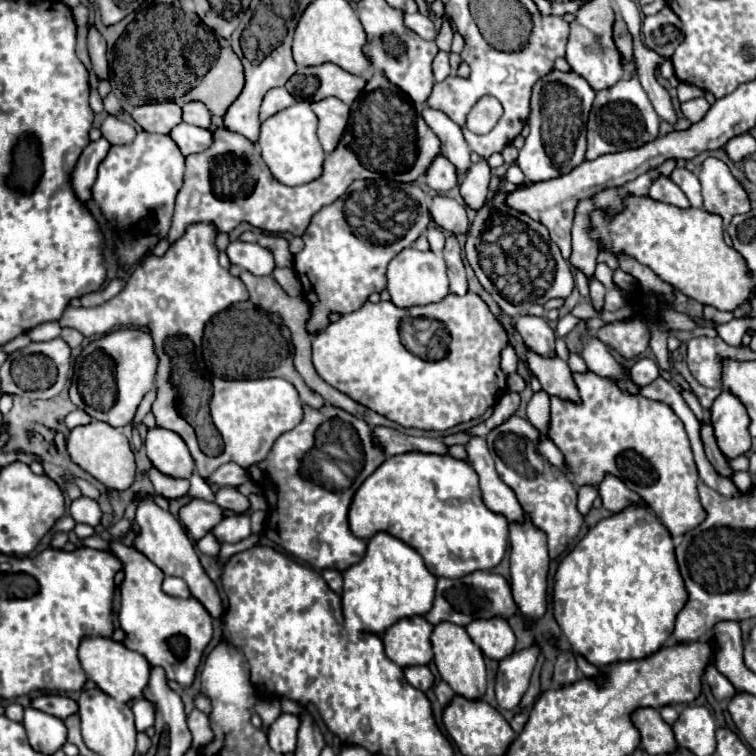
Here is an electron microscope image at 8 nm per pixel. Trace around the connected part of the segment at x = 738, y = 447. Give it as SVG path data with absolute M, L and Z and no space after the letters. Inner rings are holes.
M723 390L719 398L711 406L711 420L717 436L717 444L727 458L741 456L751 448L751 434L749 434L749 414L743 402Z

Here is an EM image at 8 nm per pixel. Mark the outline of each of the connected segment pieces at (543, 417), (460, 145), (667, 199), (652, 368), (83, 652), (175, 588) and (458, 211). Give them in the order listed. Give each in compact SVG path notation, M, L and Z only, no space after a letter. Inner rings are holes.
M545 390L535 392L531 402L527 404L527 420L541 432L547 436L549 430L549 394Z
M433 108L423 110L423 118L427 126L439 136L441 154L457 168L457 174L465 174L471 168L471 160L469 146L465 144L461 128L457 128L457 124L453 124L453 120L449 120L443 112L437 112Z
M661 176L661 180L655 180L653 182L653 186L649 190L649 196L653 200L665 202L665 204L673 204L677 208L691 208L687 196L667 176Z
M639 358L631 366L629 374L631 374L631 380L637 386L647 386L647 384L651 384L657 378L657 364L653 360L649 360L649 358Z
M85 636L79 644L79 662L87 674L103 692L115 700L129 702L141 696L145 684L149 682L149 662L139 652L129 650L125 644L101 636Z
M167 576L167 578L163 580L163 592L169 594L169 596L179 596L179 598L189 598L189 596L191 596L185 580L181 580L181 578L171 578L171 576Z
M435 196L431 200L429 212L435 224L451 234L465 234L469 230L469 220L465 208L447 196Z

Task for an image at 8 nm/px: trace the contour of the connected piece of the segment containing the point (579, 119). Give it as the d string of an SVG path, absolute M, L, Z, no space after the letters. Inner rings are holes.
M553 70L533 86L533 112L529 116L531 132L517 158L517 166L523 170L529 184L569 174L585 160L585 124L593 98L593 88L589 88L589 84L575 72Z

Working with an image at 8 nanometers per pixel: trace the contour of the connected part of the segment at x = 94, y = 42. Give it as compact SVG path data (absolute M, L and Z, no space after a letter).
M95 26L89 28L87 48L89 48L89 56L93 62L95 74L99 78L107 78L109 76L109 64L107 64L107 56L105 56L105 38L99 34L99 30Z

